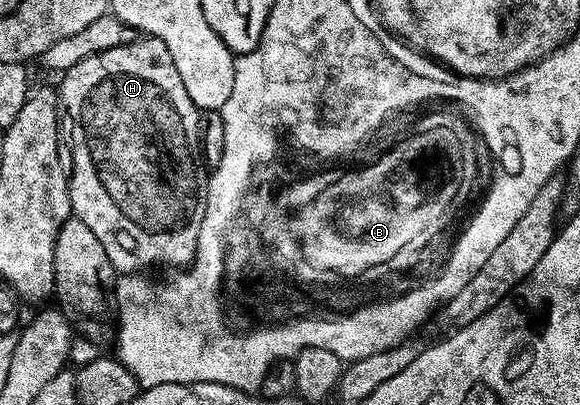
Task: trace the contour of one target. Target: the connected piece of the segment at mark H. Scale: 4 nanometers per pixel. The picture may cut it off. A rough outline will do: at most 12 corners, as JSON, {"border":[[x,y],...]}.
{"border":[[144,35],[62,73],[74,219],[190,265],[201,111]]}

